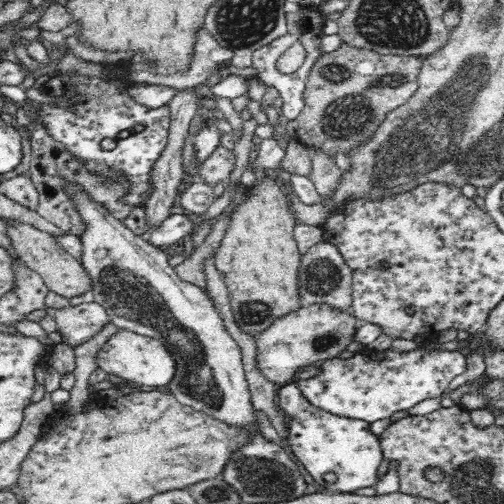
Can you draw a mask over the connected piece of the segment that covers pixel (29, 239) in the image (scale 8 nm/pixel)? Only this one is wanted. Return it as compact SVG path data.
M15 220L6 222L7 234L11 239L11 245L19 258L34 273L43 278L47 289L64 299L82 297L92 290L91 278L87 271L81 266L81 263L72 254L68 253L58 243L52 239L52 236L44 231L37 230L37 227L29 224L22 224Z

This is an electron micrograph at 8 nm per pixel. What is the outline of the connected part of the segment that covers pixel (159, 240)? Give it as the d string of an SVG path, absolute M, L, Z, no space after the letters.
M183 212L170 213L162 220L159 227L154 227L145 238L154 247L164 250L176 244L181 238L192 233L192 222L186 215L183 215Z

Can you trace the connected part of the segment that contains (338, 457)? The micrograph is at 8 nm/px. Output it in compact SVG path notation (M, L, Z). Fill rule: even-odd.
M287 383L278 387L276 397L277 408L283 413L283 416L288 418L287 440L290 448L294 456L302 462L318 484L322 484L322 487L332 490L334 493L352 493L358 488L375 486L378 480L377 470L383 462L383 450L379 443L379 436L372 432L369 422L330 414L316 406L311 406L309 402L305 402L300 389L294 383ZM328 472L332 472L336 476L336 480L333 482L326 481L324 476Z

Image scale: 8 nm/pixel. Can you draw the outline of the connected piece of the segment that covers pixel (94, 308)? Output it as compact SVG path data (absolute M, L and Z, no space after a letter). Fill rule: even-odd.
M95 301L91 304L80 304L73 308L54 309L44 306L42 309L53 316L57 322L58 332L65 336L67 344L74 348L86 342L111 322L106 310Z

